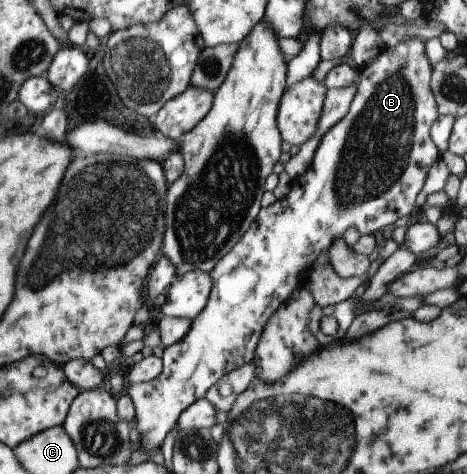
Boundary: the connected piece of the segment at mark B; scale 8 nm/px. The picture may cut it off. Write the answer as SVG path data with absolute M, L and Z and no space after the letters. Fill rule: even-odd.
M409 38L406 41L395 45L395 47L385 48L371 64L368 64L361 69L361 75L358 81L358 91L354 96L348 113L321 137L315 155L313 155L311 159L309 169L307 169L299 179L295 179L292 182L290 193L285 198L276 200L273 204L262 207L259 210L257 217L255 217L253 223L251 223L251 227L249 227L241 236L241 239L235 244L235 247L228 250L228 252L220 258L219 263L210 271L212 288L207 305L205 306L205 309L192 320L187 335L185 335L181 341L164 348L163 357L161 357L161 373L153 379L153 381L148 381L147 383L136 383L135 385L128 383L126 393L131 397L131 401L133 401L134 417L137 419L137 428L134 431L134 435L135 438L141 442L143 450L160 450L160 446L163 444L167 433L169 433L169 431L178 423L179 417L190 405L193 405L198 399L205 398L207 391L211 389L211 385L215 385L218 379L221 379L221 377L227 375L227 373L231 373L231 371L235 369L239 369L239 367L245 365L247 361L253 359L257 344L259 343L259 337L261 337L263 328L267 325L267 321L269 321L271 315L279 309L279 305L293 296L294 290L299 290L307 284L307 274L313 267L313 263L317 261L317 257L319 257L323 251L329 251L329 248L335 243L335 240L344 236L347 229L355 227L360 232L360 235L374 234L376 231L394 225L397 219L408 217L416 210L416 197L421 192L421 189L423 189L429 169L433 166L435 161L441 159L441 154L430 137L430 128L439 117L435 97L431 92L430 87L431 75L432 66L430 65L425 52L425 43L416 38Z

